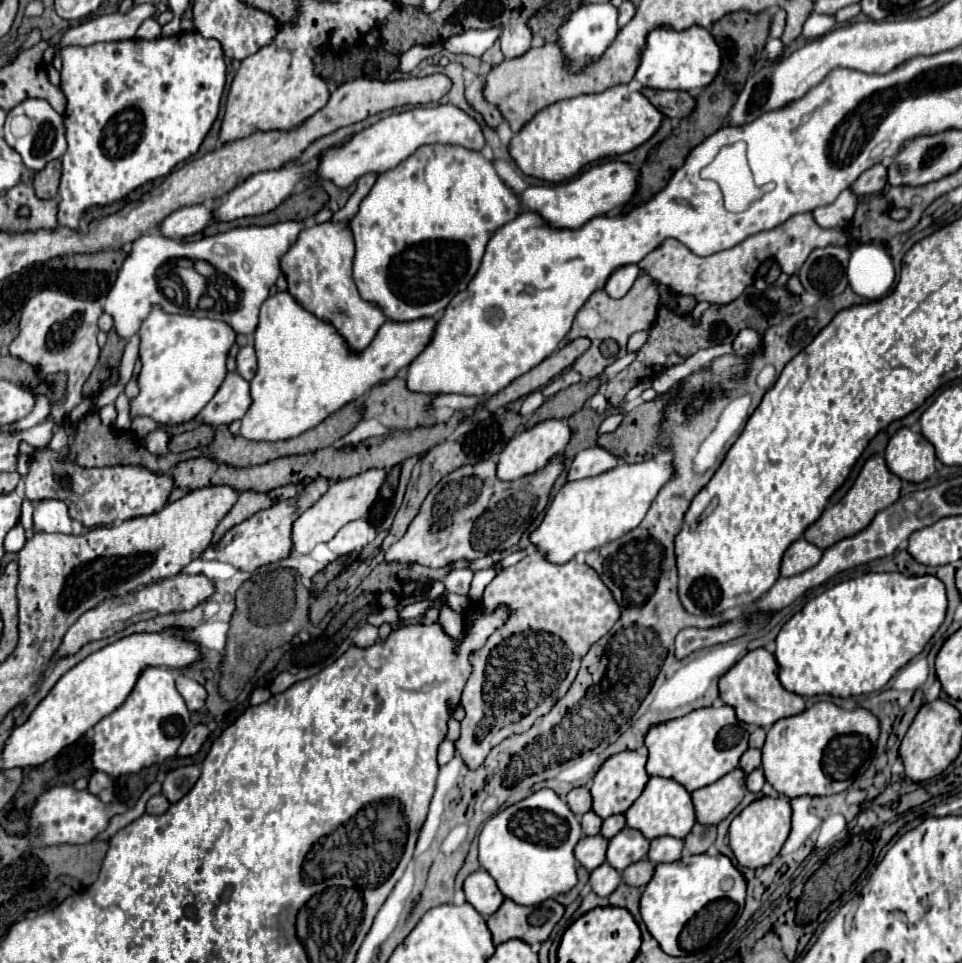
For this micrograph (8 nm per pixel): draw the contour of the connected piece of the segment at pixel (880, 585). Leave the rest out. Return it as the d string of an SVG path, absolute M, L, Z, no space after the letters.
M867 573L863 577L843 581L811 599L781 627L775 639L777 649L773 653L779 667L777 677L787 691L801 697L829 693L845 699L879 691L897 669L923 651L927 641L943 623L945 609L945 587L931 575L905 577L901 573Z

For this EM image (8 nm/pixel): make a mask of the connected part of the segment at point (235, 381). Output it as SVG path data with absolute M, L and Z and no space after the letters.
M227 373L219 391L213 395L211 403L207 403L207 407L203 407L203 411L193 421L213 427L223 423L229 425L231 421L241 419L249 405L251 405L249 383L237 373Z

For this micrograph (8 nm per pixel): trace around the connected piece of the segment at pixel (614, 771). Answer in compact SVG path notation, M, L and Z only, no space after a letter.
M623 751L623 753L611 755L601 765L601 769L593 777L593 787L591 787L591 797L593 797L593 807L591 809L601 819L607 819L607 817L617 815L617 813L625 813L633 805L633 801L641 795L643 787L649 781L649 775L645 771L645 761L647 761L647 755L645 753L639 753L639 751Z

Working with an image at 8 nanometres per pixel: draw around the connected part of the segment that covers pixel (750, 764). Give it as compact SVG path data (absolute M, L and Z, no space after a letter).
M747 749L739 761L739 767L745 771L745 775L749 775L757 767L761 767L761 751L759 749Z

